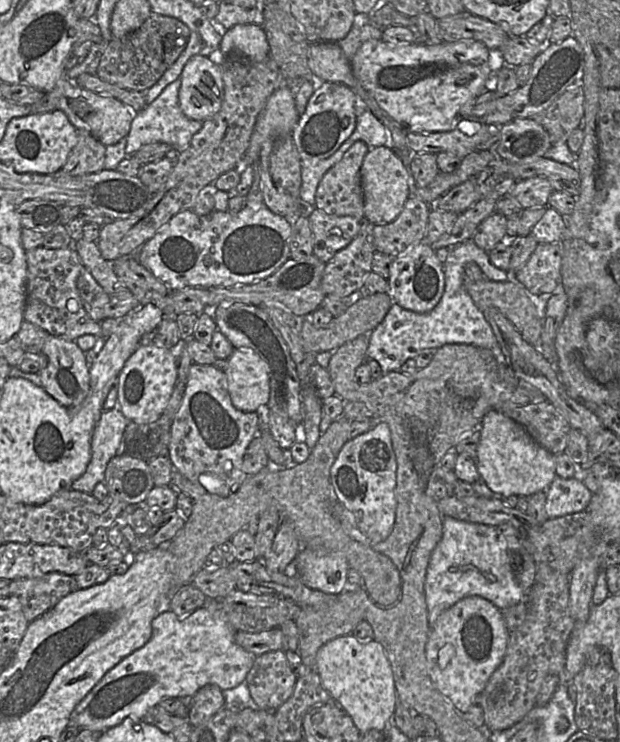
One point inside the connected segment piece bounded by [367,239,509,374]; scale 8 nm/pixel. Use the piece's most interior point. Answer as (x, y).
(403, 334)

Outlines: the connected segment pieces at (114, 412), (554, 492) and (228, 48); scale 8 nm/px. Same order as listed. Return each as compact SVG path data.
M118 407L102 412L92 436L91 460L85 473L72 483L70 489L92 494L95 486L104 481L107 464L120 453L129 423Z
M557 475L545 492L545 510L549 518L585 510L593 495L582 481Z
M260 23L238 24L225 30L219 50L225 57L238 56L251 62L269 57L266 32Z

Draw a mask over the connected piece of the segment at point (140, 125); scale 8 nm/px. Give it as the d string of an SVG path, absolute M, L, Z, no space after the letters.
M181 76L169 84L161 94L143 110L136 112L127 135L125 153L132 156L143 145L163 142L169 144L174 154L183 152L190 144L192 137L202 128L203 122L189 119L180 108L178 93Z

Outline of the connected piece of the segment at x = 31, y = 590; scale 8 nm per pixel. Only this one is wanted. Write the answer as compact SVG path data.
M52 572L35 578L10 581L9 596L19 599L26 620L31 623L78 589L75 576Z

